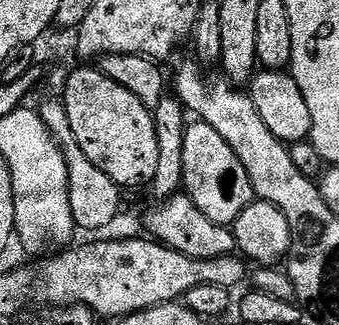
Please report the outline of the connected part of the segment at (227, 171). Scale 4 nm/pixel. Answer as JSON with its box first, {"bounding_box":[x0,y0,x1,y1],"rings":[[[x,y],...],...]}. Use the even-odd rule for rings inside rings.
{"bounding_box":[182,119,256,226],"rings":[[[201,119],[186,126],[182,184],[186,196],[217,225],[233,226],[244,207],[248,207],[256,199],[244,163],[240,163],[232,147],[228,147],[228,143],[220,139],[220,131],[216,131],[207,121]]]}

